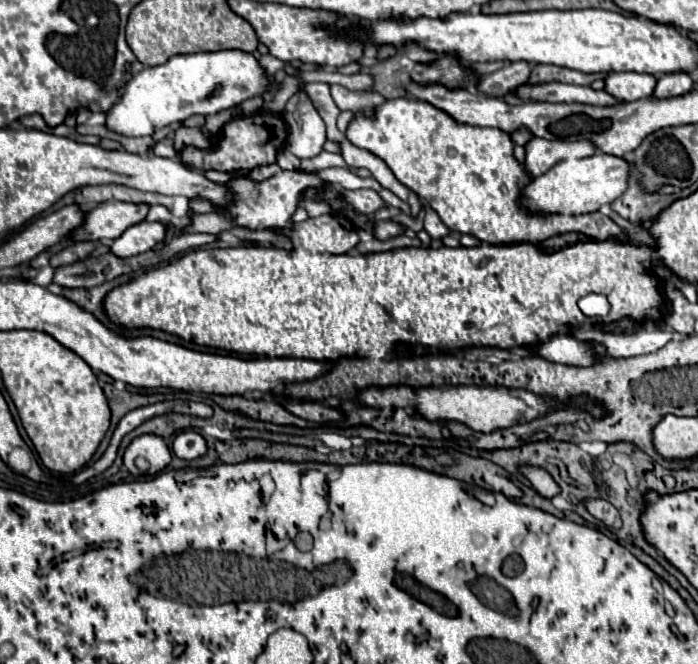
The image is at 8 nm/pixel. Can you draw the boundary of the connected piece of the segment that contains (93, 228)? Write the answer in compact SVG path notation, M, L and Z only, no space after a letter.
M106 201L86 213L84 225L72 231L74 241L112 241L128 227L146 219L150 205L134 205L126 201Z

